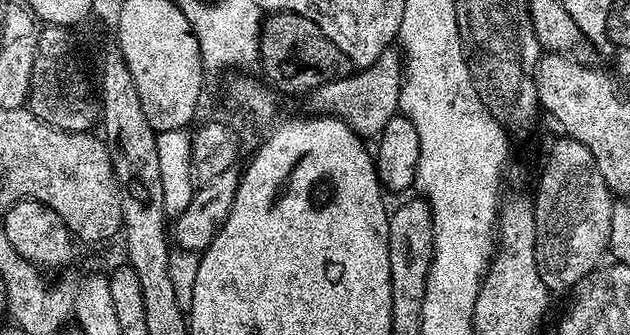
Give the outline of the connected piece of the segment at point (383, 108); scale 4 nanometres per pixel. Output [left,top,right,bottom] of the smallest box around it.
[303,51,401,139]

